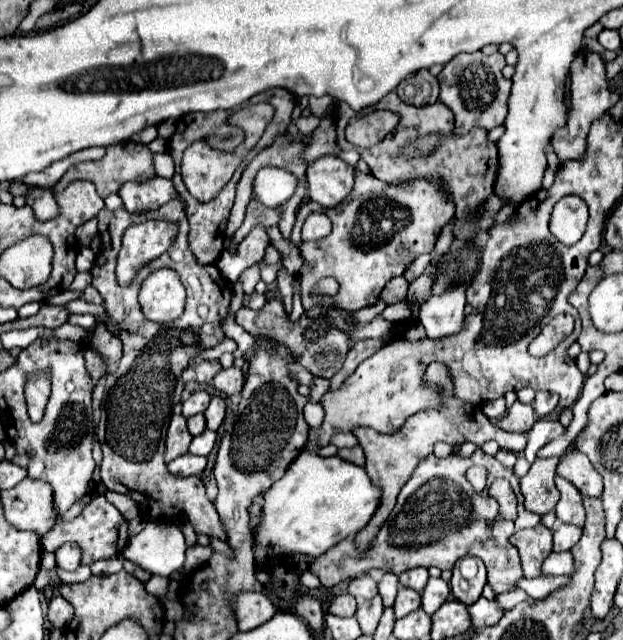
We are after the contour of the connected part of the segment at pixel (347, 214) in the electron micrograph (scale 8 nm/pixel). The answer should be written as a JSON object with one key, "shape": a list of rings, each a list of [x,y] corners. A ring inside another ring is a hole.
{"shape":[[[356,174],[352,194],[338,208],[324,210],[324,214],[332,220],[332,234],[318,242],[304,242],[300,238],[302,224],[310,212],[318,212],[318,204],[302,204],[296,214],[292,242],[300,248],[304,258],[304,264],[298,270],[304,310],[310,310],[316,304],[336,306],[344,312],[368,306],[370,298],[378,298],[386,282],[404,274],[416,256],[434,250],[438,238],[436,232],[454,218],[454,210],[456,206],[450,194],[442,188],[442,180],[410,180],[400,186],[390,186],[370,174]],[[402,246],[406,246],[406,252]],[[326,276],[334,276],[338,280],[338,294],[332,298],[312,298],[312,286]]]}

